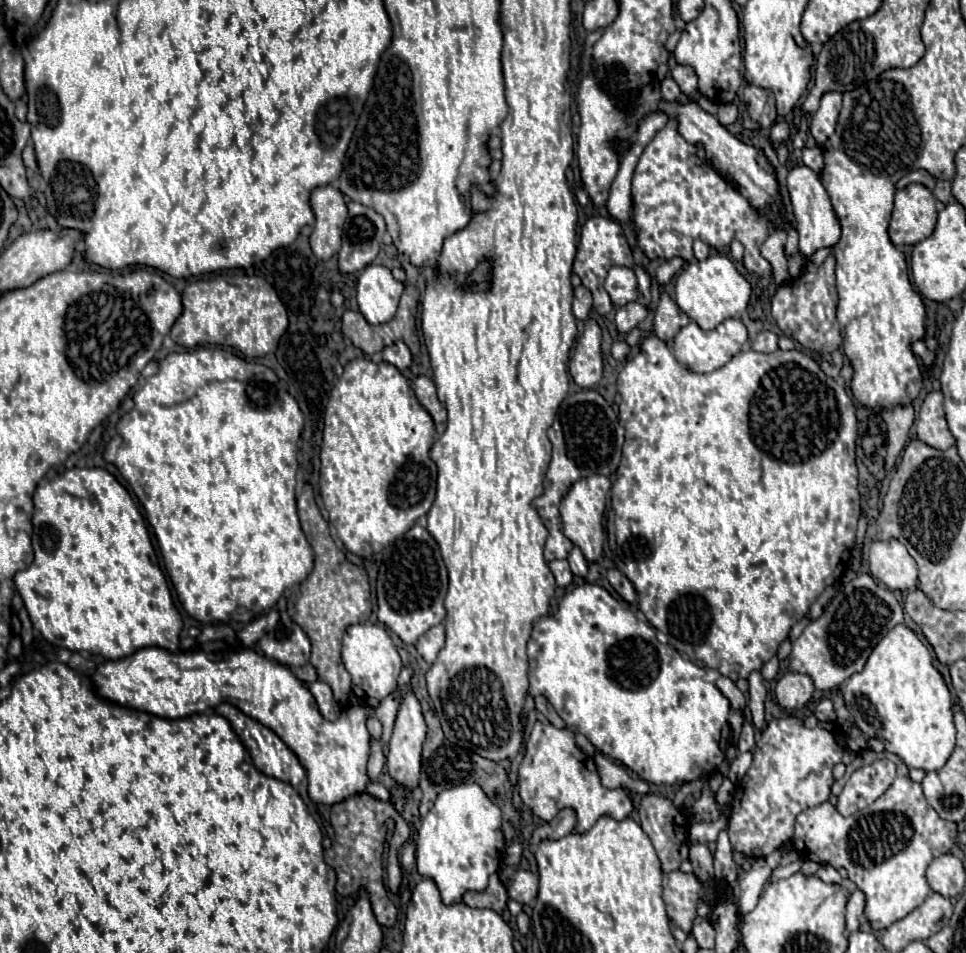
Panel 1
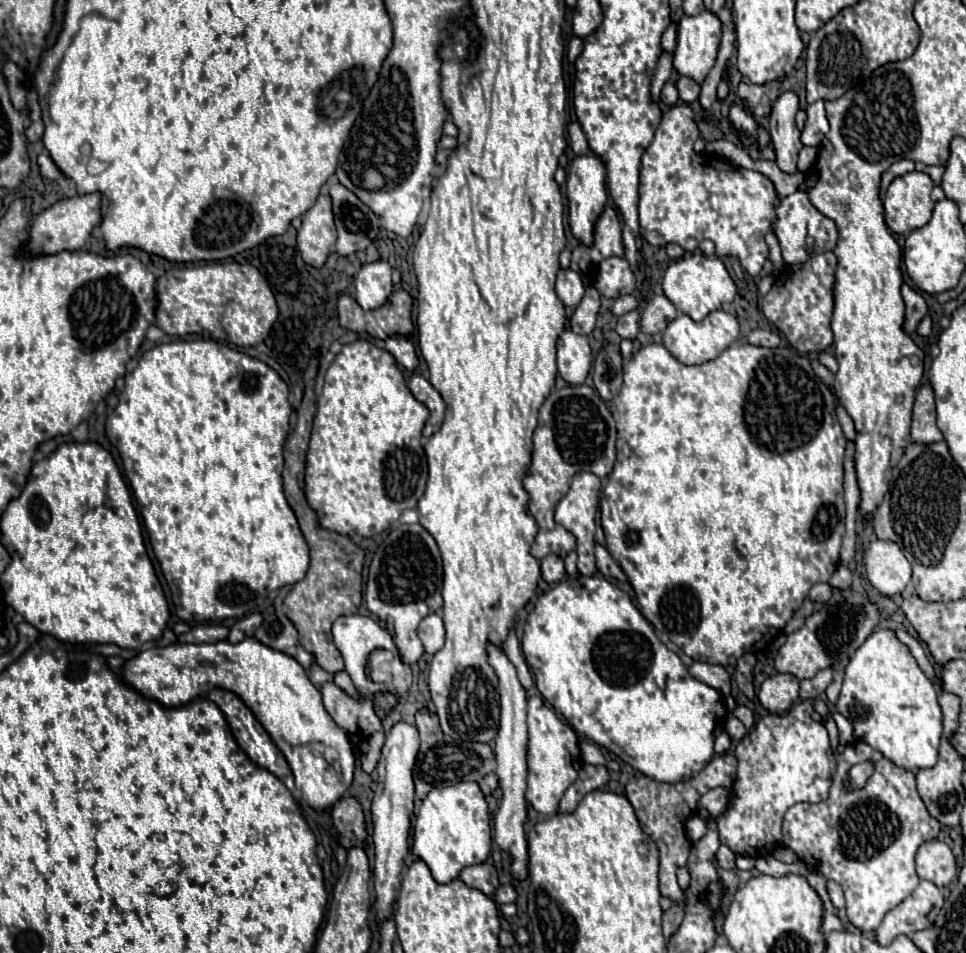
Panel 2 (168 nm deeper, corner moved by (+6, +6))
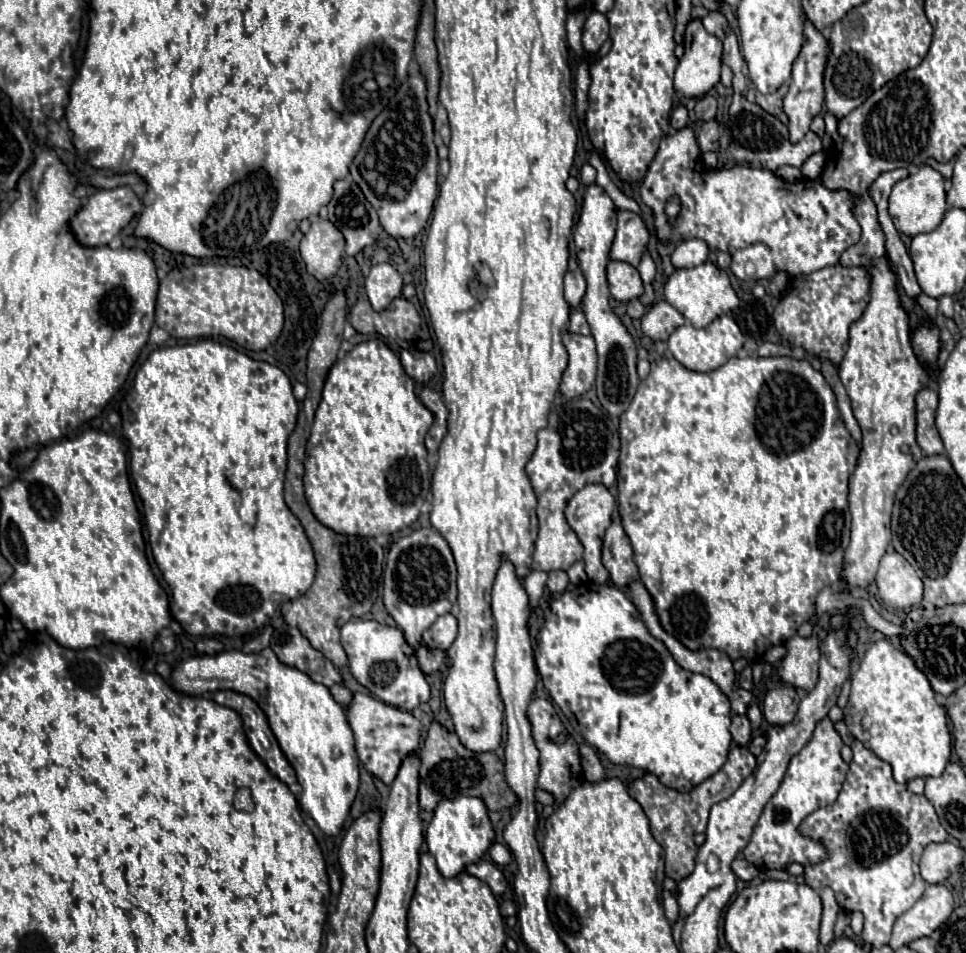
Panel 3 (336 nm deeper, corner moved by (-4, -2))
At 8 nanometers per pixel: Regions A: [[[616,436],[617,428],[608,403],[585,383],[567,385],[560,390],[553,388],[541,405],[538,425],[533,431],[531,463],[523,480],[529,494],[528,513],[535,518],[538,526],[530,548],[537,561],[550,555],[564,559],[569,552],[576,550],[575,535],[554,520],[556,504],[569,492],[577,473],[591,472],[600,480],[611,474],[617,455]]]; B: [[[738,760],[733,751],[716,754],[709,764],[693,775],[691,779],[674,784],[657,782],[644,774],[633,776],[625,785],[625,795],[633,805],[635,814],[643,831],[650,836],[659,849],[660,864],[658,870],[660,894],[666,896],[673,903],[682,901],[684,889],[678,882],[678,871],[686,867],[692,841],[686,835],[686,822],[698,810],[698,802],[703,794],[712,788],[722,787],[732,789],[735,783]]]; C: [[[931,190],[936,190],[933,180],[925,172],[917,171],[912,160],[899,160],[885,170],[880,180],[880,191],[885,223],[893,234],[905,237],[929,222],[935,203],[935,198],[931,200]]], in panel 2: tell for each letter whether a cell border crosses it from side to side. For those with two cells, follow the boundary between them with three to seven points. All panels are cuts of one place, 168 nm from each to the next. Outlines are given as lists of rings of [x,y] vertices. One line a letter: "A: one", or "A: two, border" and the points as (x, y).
A: one
B: one
C: two, border (915, 169), (897, 175), (888, 184), (883, 194)

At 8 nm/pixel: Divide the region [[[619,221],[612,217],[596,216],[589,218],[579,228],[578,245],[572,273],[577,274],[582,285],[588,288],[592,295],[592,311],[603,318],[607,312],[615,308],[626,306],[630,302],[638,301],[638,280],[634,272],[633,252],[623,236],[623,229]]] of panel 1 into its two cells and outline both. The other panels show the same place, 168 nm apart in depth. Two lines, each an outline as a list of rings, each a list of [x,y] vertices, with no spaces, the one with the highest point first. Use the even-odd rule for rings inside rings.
[[[596,216],[589,218],[582,227],[579,228],[578,245],[575,260],[572,266],[572,273],[577,274],[582,285],[588,288],[592,295],[592,311],[597,312],[603,318],[607,318],[607,312],[615,310],[609,294],[604,288],[604,280],[608,270],[613,266],[626,266],[626,268],[636,267],[633,262],[633,252],[630,245],[623,236],[623,229],[619,221],[612,217]]]
[[[611,267],[604,280],[604,288],[615,308],[638,301],[638,280],[632,268]]]

